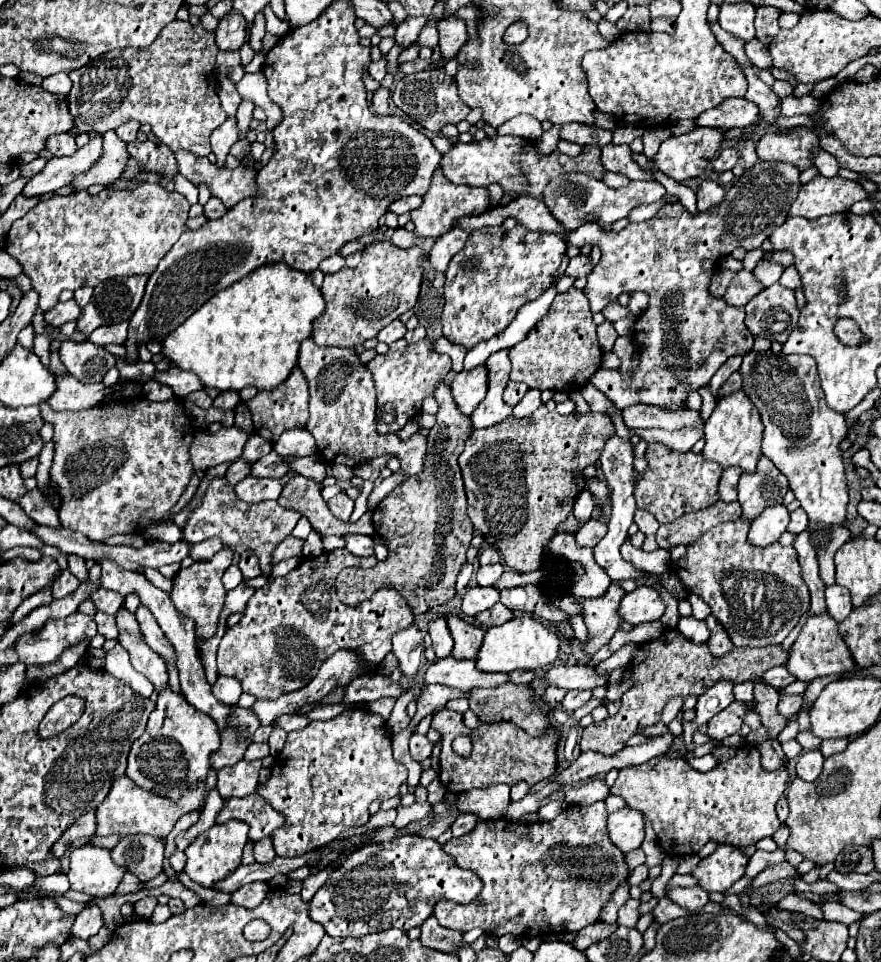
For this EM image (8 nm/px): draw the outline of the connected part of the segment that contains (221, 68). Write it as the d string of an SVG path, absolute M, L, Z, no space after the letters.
M239 50L219 52L217 54L217 72L221 76L229 76L233 82L239 82L245 74L241 68L241 62L239 62Z

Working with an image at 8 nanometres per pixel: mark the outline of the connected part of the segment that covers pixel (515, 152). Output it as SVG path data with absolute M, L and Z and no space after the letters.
M495 136L491 140L473 140L469 144L455 142L455 146L441 156L439 168L453 184L467 184L467 186L489 186L497 182L505 192L517 192L519 196L533 196L541 198L545 184L549 184L553 178L565 172L585 172L589 176L601 178L603 166L601 166L601 148L585 146L585 152L577 158L571 158L561 152L553 152L551 156L539 156L535 150L535 144L525 138L517 136Z

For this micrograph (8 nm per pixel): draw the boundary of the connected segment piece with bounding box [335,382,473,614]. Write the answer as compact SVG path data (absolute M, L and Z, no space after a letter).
M439 382L433 396L439 402L439 412L437 422L427 436L429 452L425 456L425 470L397 486L373 510L375 532L387 540L389 556L371 570L341 570L335 580L335 592L343 604L359 604L371 598L381 586L395 586L413 608L413 614L423 614L455 596L455 580L473 538L473 524L467 516L467 498L457 456L473 426L471 418L457 410L445 382Z

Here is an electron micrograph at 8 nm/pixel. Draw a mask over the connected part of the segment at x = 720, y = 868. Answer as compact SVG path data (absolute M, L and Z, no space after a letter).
M719 844L717 850L703 858L691 874L707 892L725 892L745 874L747 862L749 858L741 848Z

